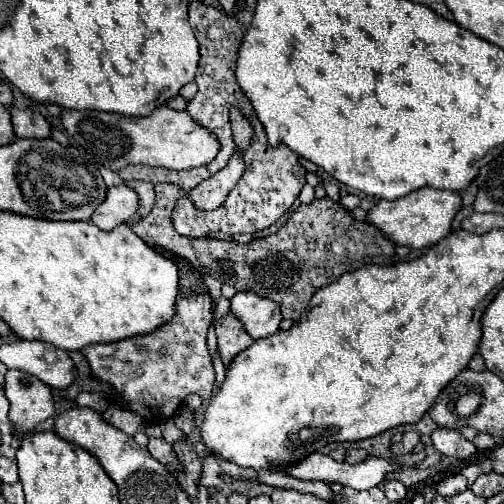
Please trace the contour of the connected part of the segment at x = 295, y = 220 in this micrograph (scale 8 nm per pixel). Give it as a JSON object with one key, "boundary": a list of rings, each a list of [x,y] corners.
{"boundary":[[[156,184],[154,210],[132,230],[146,244],[160,246],[186,258],[200,274],[208,274],[222,284],[234,286],[236,290],[250,290],[278,302],[282,316],[294,322],[308,308],[308,302],[318,288],[328,286],[342,274],[368,264],[392,264],[396,254],[396,244],[386,238],[384,232],[366,220],[356,220],[340,202],[332,202],[330,198],[314,200],[308,206],[302,204],[276,234],[258,238],[250,244],[234,244],[228,240],[192,240],[178,234],[172,226],[170,214],[176,208],[180,194],[182,190],[176,184]]]}

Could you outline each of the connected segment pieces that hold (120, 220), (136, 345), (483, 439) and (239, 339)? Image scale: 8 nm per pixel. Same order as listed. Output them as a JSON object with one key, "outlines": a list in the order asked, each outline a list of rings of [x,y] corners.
{"outlines":[[[[114,186],[108,190],[104,204],[92,214],[92,222],[100,230],[114,230],[126,224],[138,212],[138,194],[128,186]]],[[[208,294],[180,298],[176,302],[176,314],[152,334],[124,338],[112,344],[92,344],[82,348],[82,354],[90,362],[94,376],[118,390],[120,402],[126,408],[132,408],[146,420],[164,420],[178,410],[190,392],[200,394],[204,400],[214,392],[214,368],[206,346],[210,322],[212,298]]],[[[460,428],[458,432],[460,432],[464,438],[468,438],[478,450],[490,450],[490,448],[494,448],[494,444],[496,444],[496,440],[494,440],[490,434],[476,432],[476,430],[472,430],[472,428]]],[[[232,314],[216,322],[216,336],[218,336],[218,352],[224,366],[230,366],[234,354],[240,354],[240,350],[246,350],[254,342]]]]}

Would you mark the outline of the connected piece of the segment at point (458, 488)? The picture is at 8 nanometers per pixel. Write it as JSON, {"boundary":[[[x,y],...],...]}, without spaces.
{"boundary":[[[450,474],[450,476],[444,476],[438,484],[436,484],[436,490],[438,494],[442,496],[454,496],[454,494],[460,494],[468,488],[468,482],[462,474]]]}

